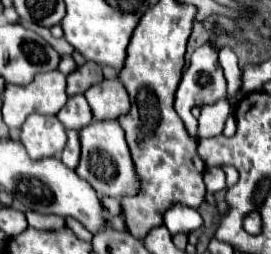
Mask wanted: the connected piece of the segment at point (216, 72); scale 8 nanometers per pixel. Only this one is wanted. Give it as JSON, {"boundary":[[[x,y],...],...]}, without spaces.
{"boundary":[[[208,42],[206,46],[198,48],[194,54],[192,54],[192,60],[190,60],[190,66],[186,68],[186,72],[182,74],[182,80],[180,80],[180,86],[178,86],[178,92],[176,92],[176,102],[174,102],[174,108],[178,112],[178,116],[184,122],[186,126],[186,132],[190,138],[196,138],[198,140],[198,120],[192,116],[192,108],[194,106],[204,106],[204,104],[214,104],[218,102],[220,98],[224,98],[228,94],[226,90],[226,78],[224,78],[224,70],[222,66],[218,64],[218,50],[212,48],[212,44]]]}

